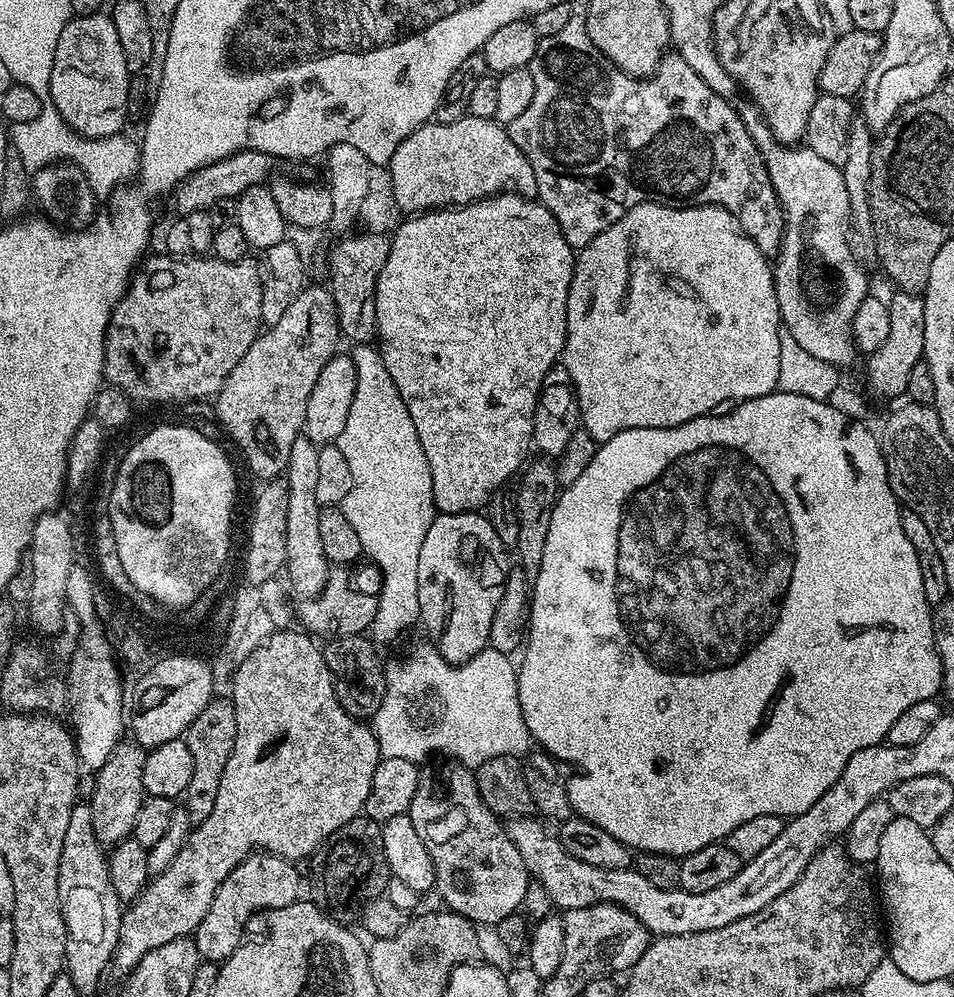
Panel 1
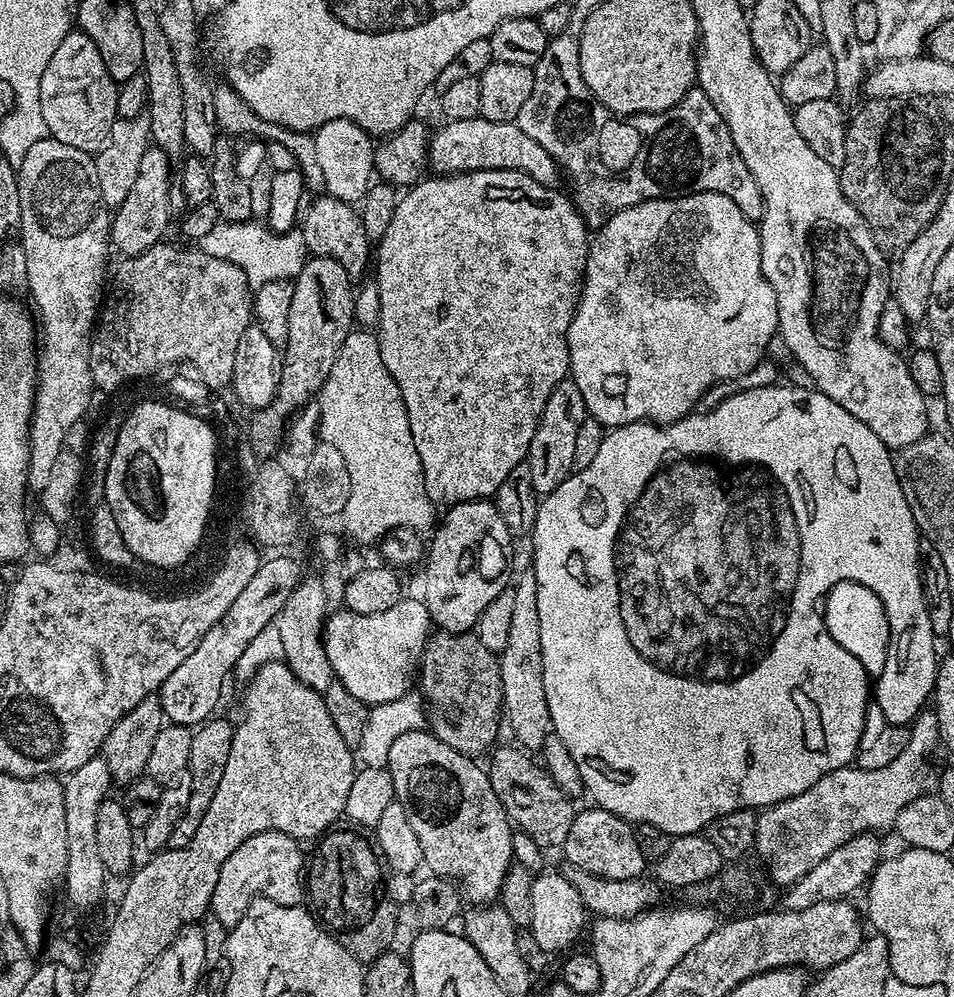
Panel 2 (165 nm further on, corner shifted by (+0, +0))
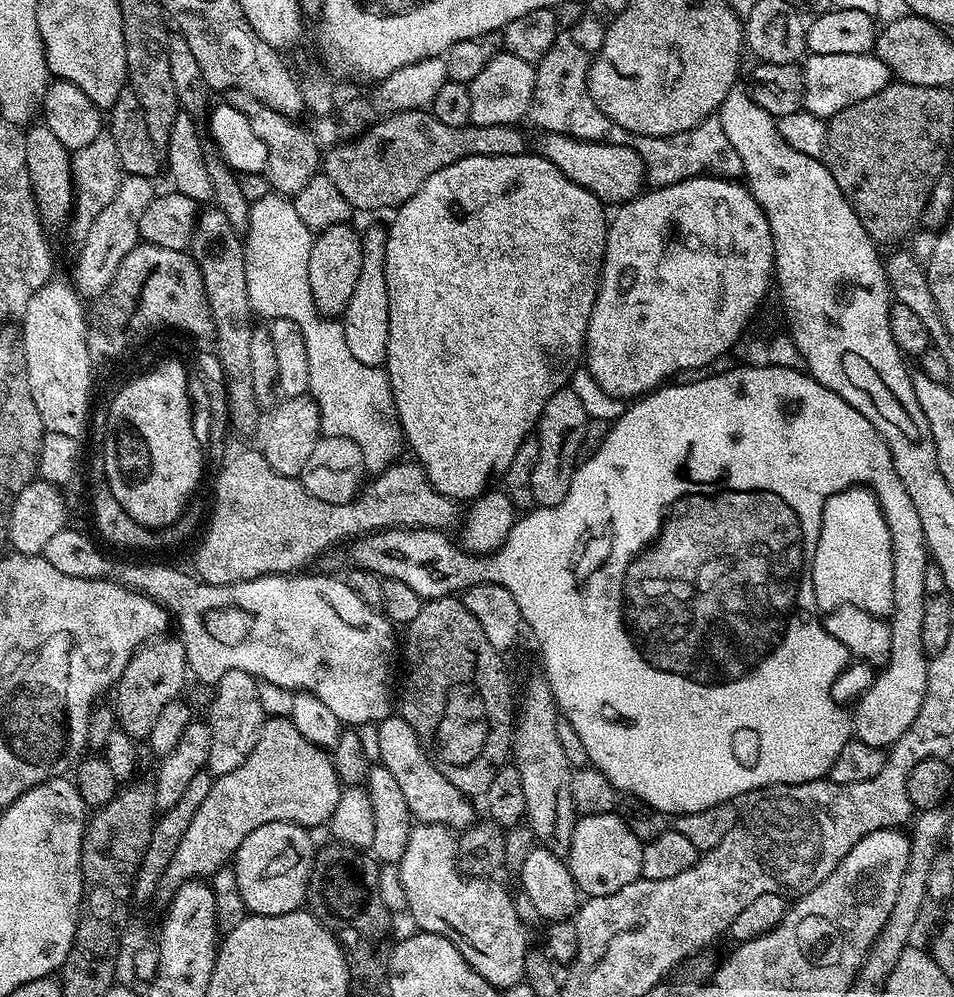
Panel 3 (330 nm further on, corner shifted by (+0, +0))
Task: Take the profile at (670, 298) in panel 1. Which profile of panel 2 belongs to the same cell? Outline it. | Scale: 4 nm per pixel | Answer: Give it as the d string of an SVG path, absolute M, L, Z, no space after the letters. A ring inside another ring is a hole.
M693 192L691 196L647 200L615 212L591 237L584 267L584 288L568 331L570 379L576 383L578 390L582 390L585 413L603 424L605 429L645 422L667 426L689 415L699 405L696 403L703 398L707 388L715 389L725 382L739 381L739 376L754 371L760 359L765 359L770 340L777 335L779 327L778 302L770 282L762 274L760 229L750 218L746 218L746 214L742 214L742 210L738 210L738 206L734 206L734 202L730 202L730 198L717 192Z

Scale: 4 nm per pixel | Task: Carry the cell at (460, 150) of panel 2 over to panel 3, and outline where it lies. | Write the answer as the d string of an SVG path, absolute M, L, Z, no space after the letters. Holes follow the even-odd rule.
M540 132L537 135L535 155L554 162L558 170L570 182L590 190L605 206L619 206L641 195L646 184L642 158L628 142L609 142L606 140L579 140L566 134ZM641 187L641 188L640 188Z

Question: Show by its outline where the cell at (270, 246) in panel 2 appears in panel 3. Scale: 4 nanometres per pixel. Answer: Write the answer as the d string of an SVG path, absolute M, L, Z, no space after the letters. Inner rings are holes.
M269 190L262 198L251 201L251 205L246 235L242 240L246 294L250 306L257 317L268 316L272 320L286 318L294 322L298 330L302 330L302 339L306 342L306 363L310 366L308 390L320 411L321 433L325 436L350 438L350 442L354 442L358 450L362 450L365 469L369 473L379 474L399 457L396 455L400 452L400 444L402 448L402 433L392 403L392 387L387 371L383 367L371 368L366 366L366 362L358 362L358 358L350 354L350 346L346 346L343 323L339 319L323 316L314 306L308 273L314 232L306 226L306 222L302 222L302 218L298 218L295 203L287 195Z

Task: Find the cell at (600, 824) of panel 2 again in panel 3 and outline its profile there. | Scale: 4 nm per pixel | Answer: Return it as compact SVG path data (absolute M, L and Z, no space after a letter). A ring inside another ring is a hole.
M615 811L581 815L574 828L574 838L570 840L566 863L577 889L585 897L605 896L641 879L643 849L642 841L634 838L634 833L630 831L630 826L626 826L624 817Z

